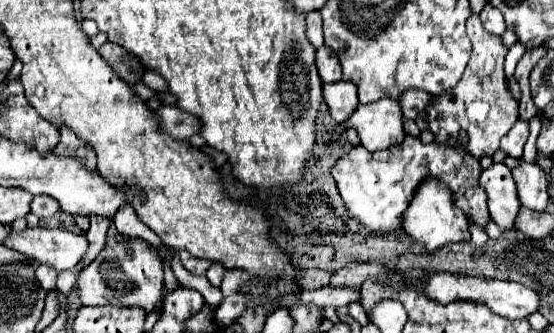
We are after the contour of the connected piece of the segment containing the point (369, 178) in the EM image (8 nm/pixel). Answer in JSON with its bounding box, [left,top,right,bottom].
[331,135,491,233]

